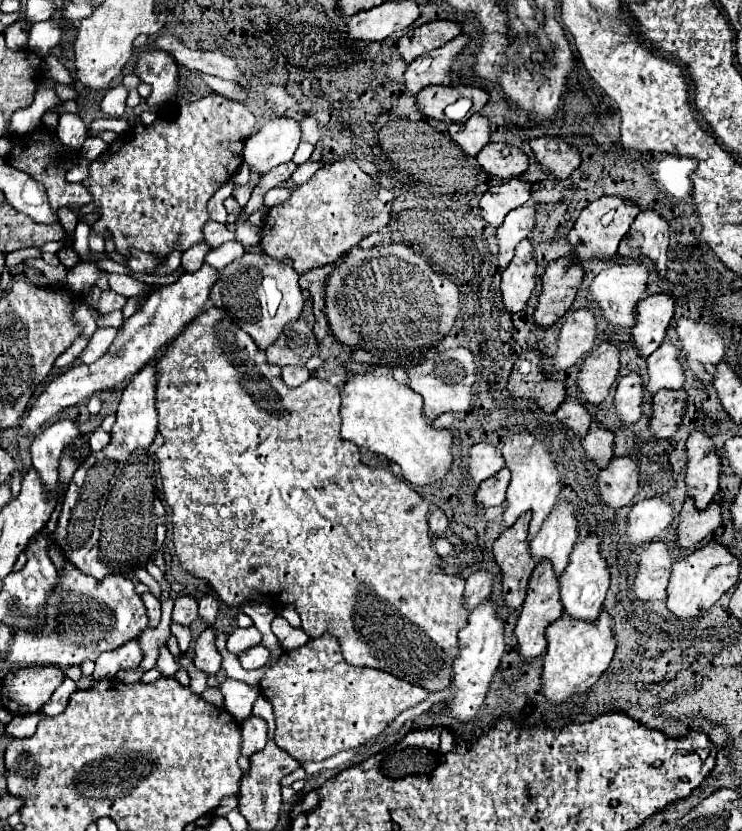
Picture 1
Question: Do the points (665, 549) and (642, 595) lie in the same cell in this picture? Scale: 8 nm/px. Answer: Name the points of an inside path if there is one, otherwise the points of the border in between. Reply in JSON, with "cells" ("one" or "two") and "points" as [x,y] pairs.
{"cells":"one","points":[[648,572]]}

